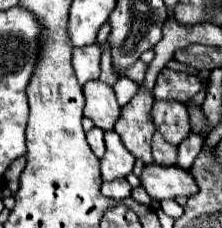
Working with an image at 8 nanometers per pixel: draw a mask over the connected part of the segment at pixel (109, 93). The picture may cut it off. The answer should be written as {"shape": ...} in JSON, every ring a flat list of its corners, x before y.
{"shape":[[89,81,87,85,83,85,83,93,87,101,85,117,93,119,95,127,111,131,121,113,121,105,117,103,113,89,103,81]]}

